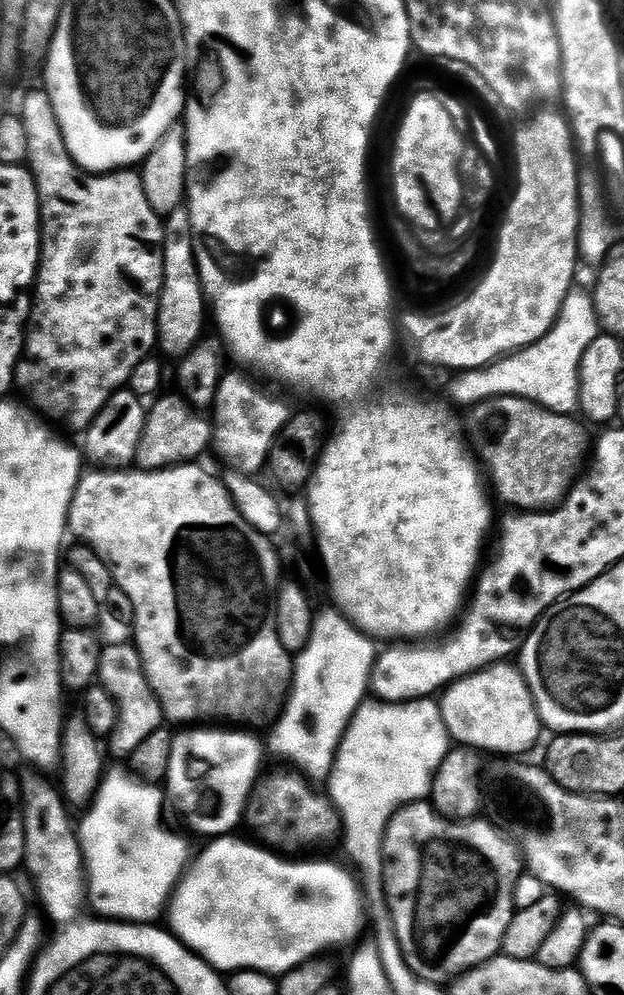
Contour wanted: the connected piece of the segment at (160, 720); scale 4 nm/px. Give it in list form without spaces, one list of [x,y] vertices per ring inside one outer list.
[[[105,643],[101,647],[98,684],[108,691],[110,698],[116,700],[118,708],[118,722],[110,737],[112,752],[116,756],[131,757],[132,752],[138,750],[138,746],[142,746],[142,742],[146,742],[146,738],[150,738],[150,734],[154,734],[154,730],[158,730],[165,723],[160,700],[146,678],[142,658],[135,643]]]

